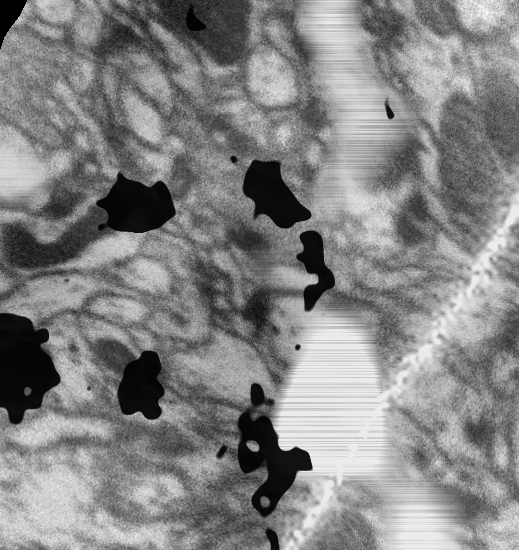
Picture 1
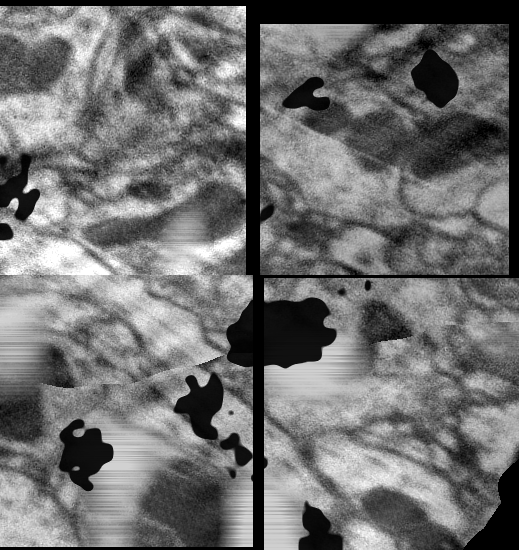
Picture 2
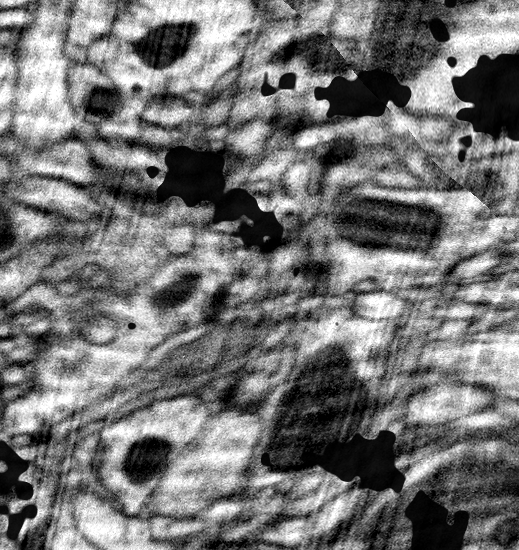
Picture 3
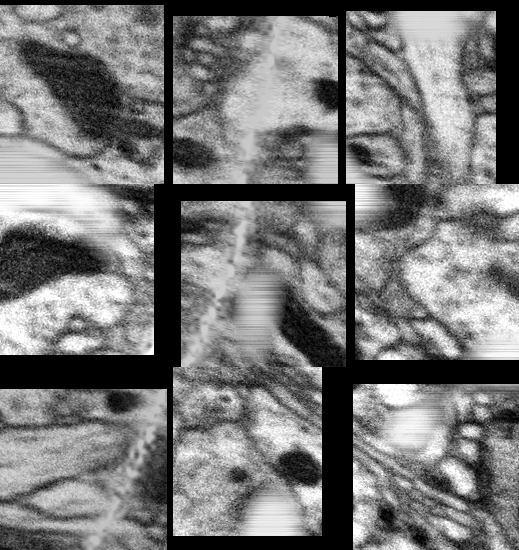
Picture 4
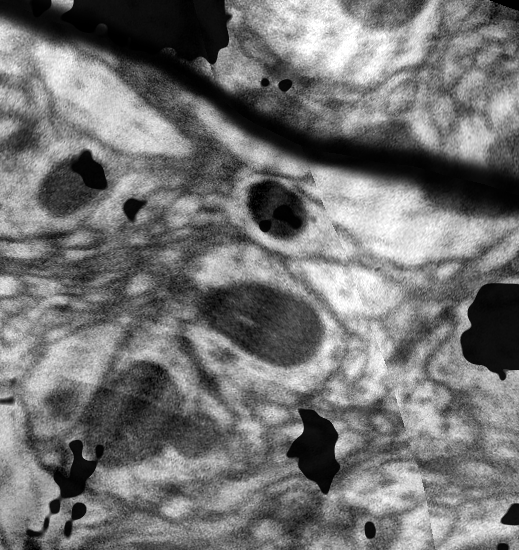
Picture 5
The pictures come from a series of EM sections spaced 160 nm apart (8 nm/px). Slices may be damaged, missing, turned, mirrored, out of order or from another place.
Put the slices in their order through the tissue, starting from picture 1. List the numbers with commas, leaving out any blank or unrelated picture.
1, 3, 4, 2, 5

